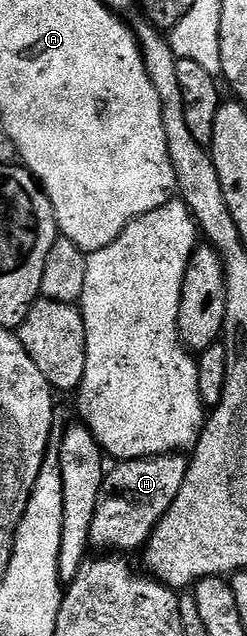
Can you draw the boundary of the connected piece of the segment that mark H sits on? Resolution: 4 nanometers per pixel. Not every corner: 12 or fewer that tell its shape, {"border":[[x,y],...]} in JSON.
{"border":[[181,454],[136,458],[103,480],[89,545],[140,551],[183,480]]}

